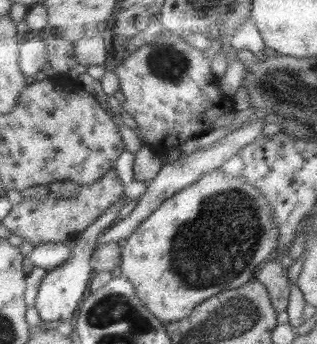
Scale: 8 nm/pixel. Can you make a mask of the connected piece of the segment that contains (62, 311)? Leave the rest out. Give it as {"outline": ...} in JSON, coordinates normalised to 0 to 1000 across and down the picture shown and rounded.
{"outline":[[[391,564],[385,576],[372,581],[350,605],[341,605],[319,631],[300,640],[300,648],[287,651],[256,680],[252,703],[230,727],[230,744],[199,762],[186,779],[174,785],[148,788],[136,805],[136,820],[123,831],[123,849],[117,849],[117,878],[110,878],[110,895],[123,910],[132,930],[142,933],[227,933],[243,913],[243,895],[249,895],[249,878],[262,866],[262,855],[278,846],[274,826],[281,826],[281,808],[287,808],[287,724],[300,718],[300,701],[306,701],[309,680],[331,674],[344,666],[356,648],[375,640],[375,610],[407,590],[413,581],[404,578]]]}

